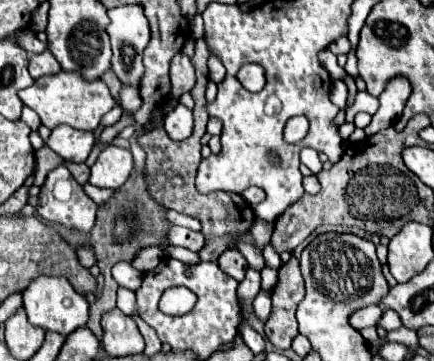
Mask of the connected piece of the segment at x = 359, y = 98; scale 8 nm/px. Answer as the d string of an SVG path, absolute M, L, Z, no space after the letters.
M358 92L354 104L346 108L345 121L353 122L356 112L360 112L360 110L364 110L368 114L374 114L378 110L378 98L370 96L368 92Z

